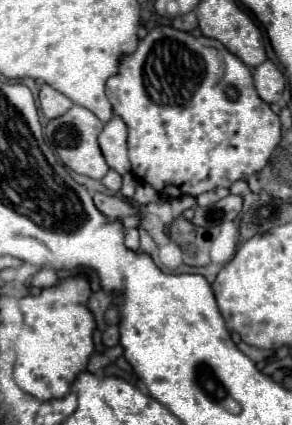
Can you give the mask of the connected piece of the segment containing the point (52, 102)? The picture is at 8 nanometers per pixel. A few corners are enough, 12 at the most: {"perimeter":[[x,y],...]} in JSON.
{"perimeter":[[50,85],[40,89],[46,119],[64,115],[74,103]]}

